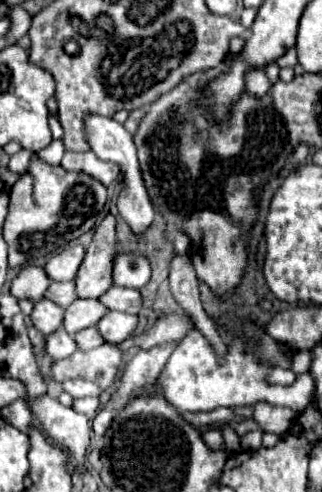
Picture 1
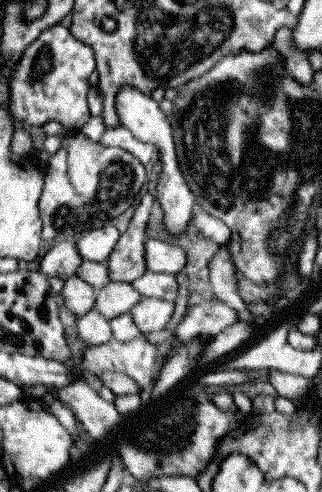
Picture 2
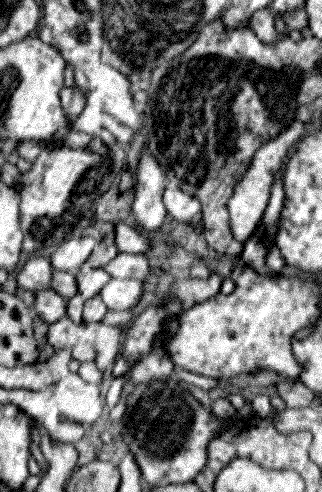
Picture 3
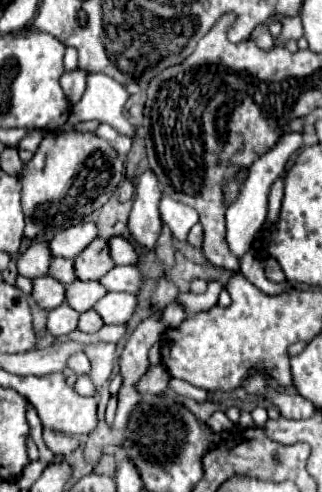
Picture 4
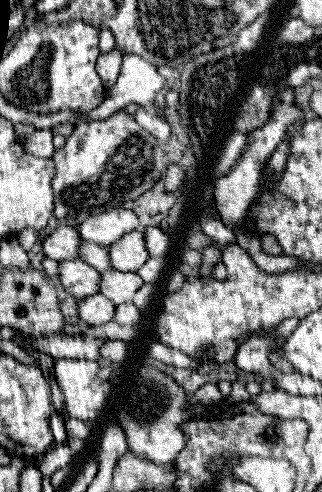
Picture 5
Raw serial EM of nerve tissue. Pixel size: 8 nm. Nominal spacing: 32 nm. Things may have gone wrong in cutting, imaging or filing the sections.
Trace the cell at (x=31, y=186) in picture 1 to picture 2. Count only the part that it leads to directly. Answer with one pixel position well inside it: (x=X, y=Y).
(x=86, y=183)

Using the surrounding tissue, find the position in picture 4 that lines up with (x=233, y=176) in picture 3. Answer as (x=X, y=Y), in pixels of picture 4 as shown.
(x=232, y=189)

